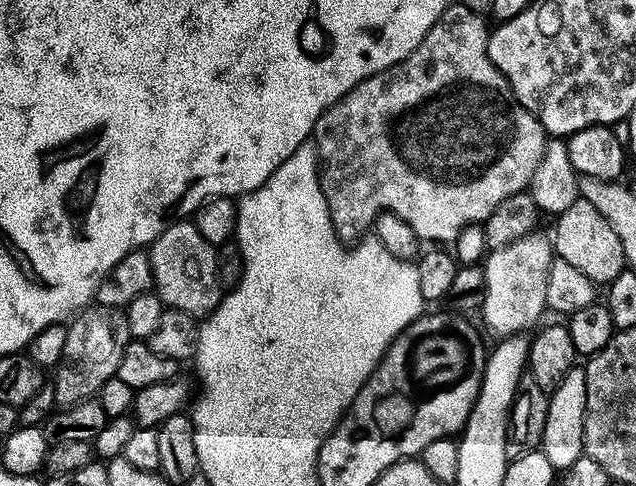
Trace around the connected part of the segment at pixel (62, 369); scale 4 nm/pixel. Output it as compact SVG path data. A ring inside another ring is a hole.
M98 306L88 307L86 310L78 313L67 324L67 337L65 338L65 350L63 359L55 365L53 375L55 375L55 392L53 388L53 400L56 400L58 407L71 407L79 404L83 400L92 399L98 393L100 386L106 380L115 376L117 366L121 362L124 344L128 343L129 333L126 323L122 319L114 320L110 311L104 310Z

